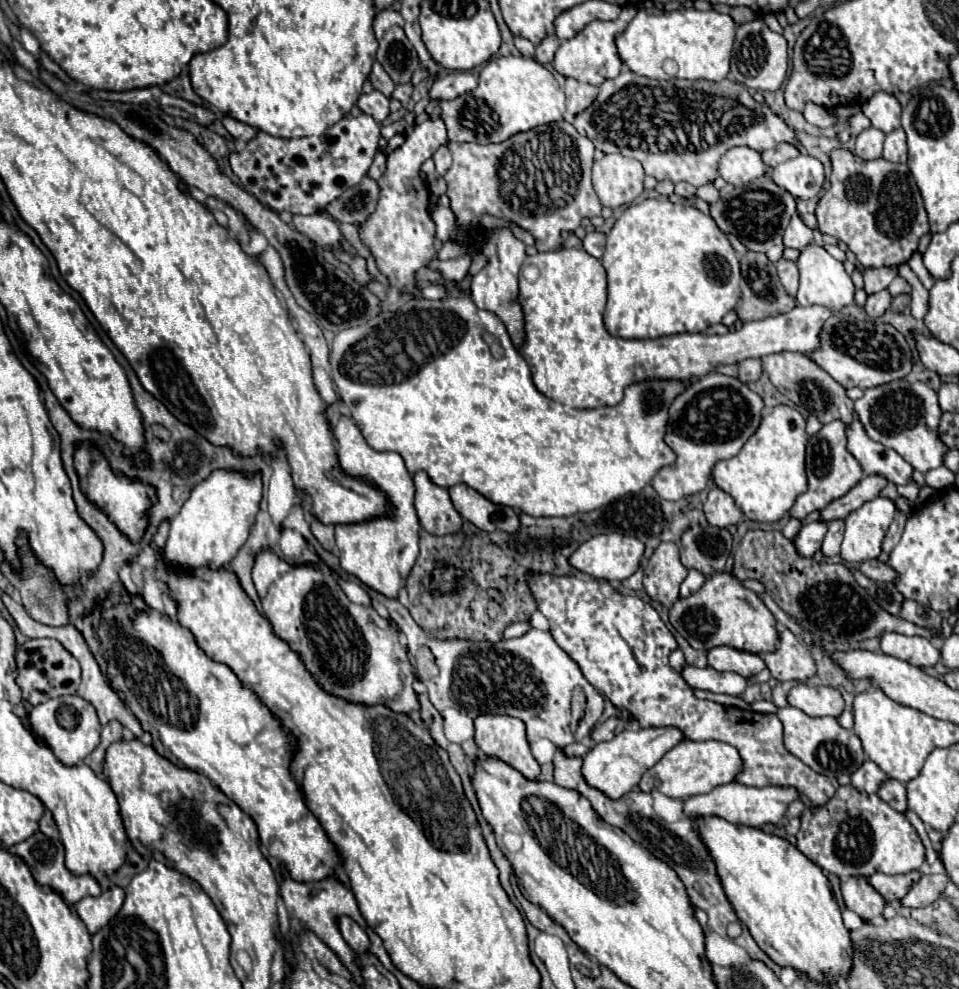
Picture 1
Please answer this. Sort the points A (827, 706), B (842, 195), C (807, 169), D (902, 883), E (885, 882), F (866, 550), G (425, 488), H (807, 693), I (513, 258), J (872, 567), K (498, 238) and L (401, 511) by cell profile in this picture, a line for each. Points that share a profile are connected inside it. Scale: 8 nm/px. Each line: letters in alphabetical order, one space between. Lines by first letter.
A H
B
C
D E
F
G
I K
J
L

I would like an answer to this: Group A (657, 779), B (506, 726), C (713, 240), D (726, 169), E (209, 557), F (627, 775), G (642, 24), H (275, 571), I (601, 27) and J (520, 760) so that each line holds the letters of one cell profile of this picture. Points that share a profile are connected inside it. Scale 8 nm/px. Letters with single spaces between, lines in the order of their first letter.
A
B J
C
D
E
F
G
H
I

